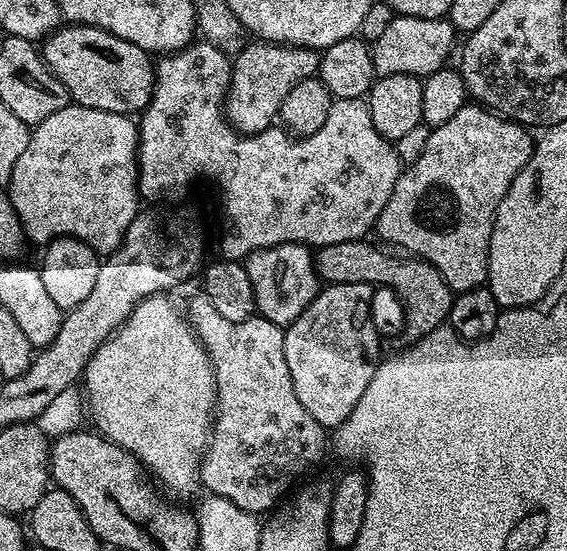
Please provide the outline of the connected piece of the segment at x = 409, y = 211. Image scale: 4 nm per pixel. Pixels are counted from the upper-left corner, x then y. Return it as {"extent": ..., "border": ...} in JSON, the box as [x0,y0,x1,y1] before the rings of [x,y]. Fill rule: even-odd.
{"extent":[377,103,536,294],"border":[[[467,103],[448,119],[448,123],[430,129],[430,138],[420,159],[409,162],[396,179],[396,187],[378,216],[377,240],[409,255],[427,261],[448,283],[455,294],[486,285],[488,247],[500,199],[508,195],[512,179],[534,153],[536,137],[527,126],[509,120],[477,103]]]}

